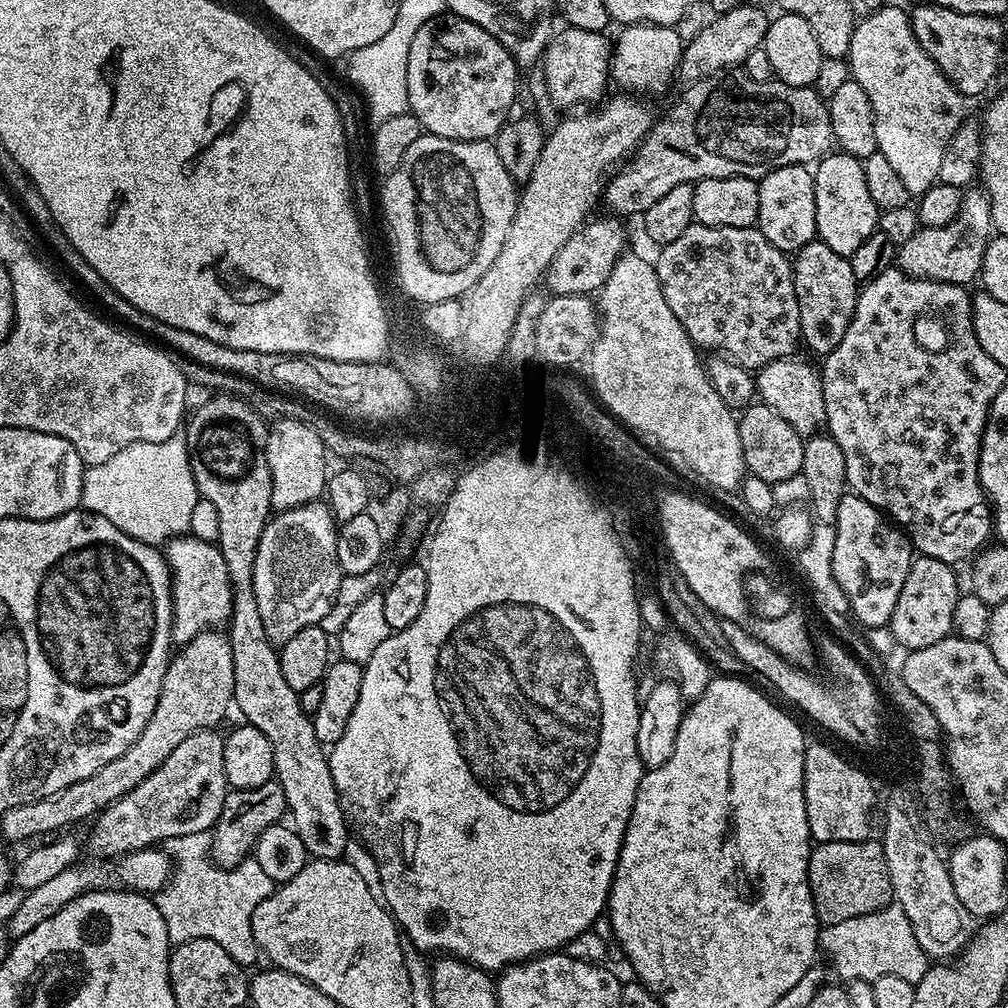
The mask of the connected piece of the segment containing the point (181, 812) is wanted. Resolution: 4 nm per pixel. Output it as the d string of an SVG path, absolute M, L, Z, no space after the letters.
M204 728L201 732L190 734L190 738L178 742L170 758L158 765L145 780L138 782L134 790L103 808L90 824L92 837L88 840L88 848L96 855L93 857L119 858L127 852L163 845L165 840L175 836L198 834L215 828L230 791L224 769L224 738L225 733L216 728Z

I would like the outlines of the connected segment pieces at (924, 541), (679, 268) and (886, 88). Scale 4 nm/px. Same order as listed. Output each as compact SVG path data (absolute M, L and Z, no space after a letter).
M893 266L867 281L859 289L856 309L852 315L842 342L823 357L824 368L820 372L820 381L824 391L824 419L827 435L841 447L846 460L846 480L850 492L861 496L880 512L887 514L911 541L913 549L921 556L938 558L942 562L954 565L959 560L975 557L989 543L994 532L994 513L984 495L984 487L978 478L980 461L980 443L985 426L988 425L988 411L1002 386L1006 383L1006 370L978 346L976 331L972 325L972 296L963 284L943 284L937 280L915 280L905 276L899 267Z
M692 223L685 232L679 237L674 238L674 242L663 245L660 252L654 256L658 282L662 286L662 294L666 294L666 302L670 310L674 310L674 318L682 322L682 330L696 345L697 349L712 348L713 353L723 354L735 364L742 365L749 370L758 370L770 362L780 360L784 356L795 357L797 355L796 347L801 347L802 337L800 335L800 315L798 314L798 302L794 294L794 282L792 281L792 260L785 253L779 252L763 234L760 233L759 227L735 228L734 226L706 226L705 224Z
M885 6L874 14L857 19L846 59L851 79L856 80L862 90L866 90L866 98L870 98L870 106L874 110L876 151L889 160L890 167L906 185L909 197L919 198L938 183L938 170L942 167L946 146L966 119L965 97L944 77L942 70L938 70L926 50L922 50L912 29L911 15L900 8Z

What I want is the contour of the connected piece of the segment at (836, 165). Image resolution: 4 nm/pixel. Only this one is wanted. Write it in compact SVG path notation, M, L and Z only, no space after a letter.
M836 150L815 165L812 181L816 235L823 244L830 246L830 250L834 250L834 254L850 258L877 231L881 213L874 206L874 198L870 198L870 190L866 190L864 165L849 152Z

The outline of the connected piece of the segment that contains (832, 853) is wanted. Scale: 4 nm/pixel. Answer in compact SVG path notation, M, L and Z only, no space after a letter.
M876 838L816 844L808 859L808 885L816 907L816 919L824 926L882 911L894 900L884 847Z

